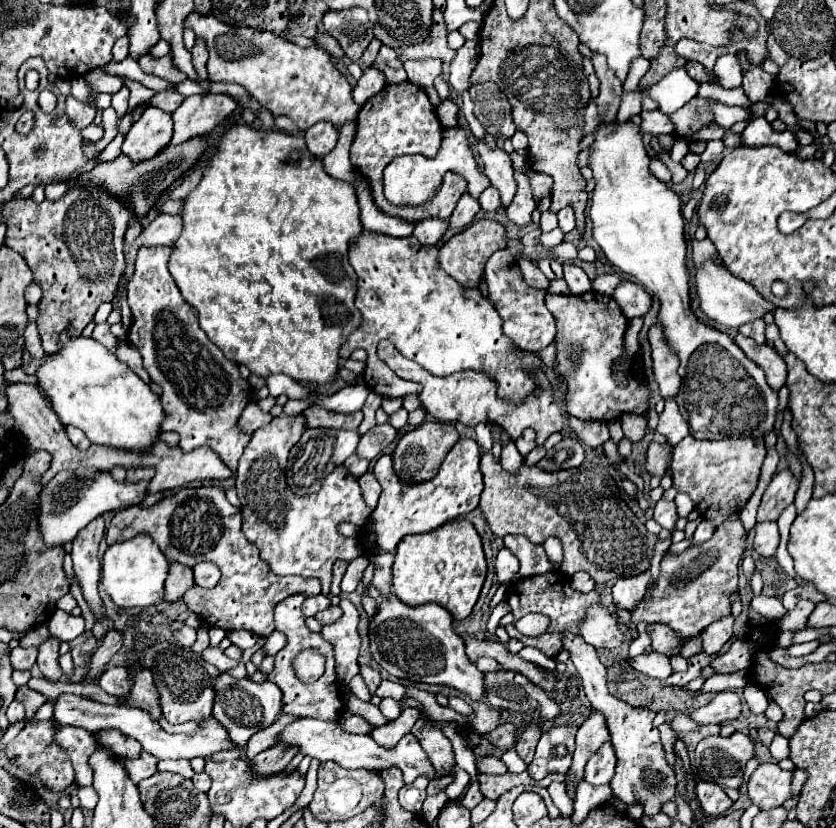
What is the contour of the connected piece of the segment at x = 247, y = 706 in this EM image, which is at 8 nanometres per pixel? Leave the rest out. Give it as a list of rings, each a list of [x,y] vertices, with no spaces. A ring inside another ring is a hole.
[[[221,672],[221,674],[215,678],[215,682],[213,682],[213,690],[215,690],[213,716],[215,716],[225,728],[229,728],[231,738],[233,738],[239,746],[243,746],[245,742],[249,742],[249,738],[251,738],[255,732],[263,730],[261,720],[267,720],[267,726],[271,726],[271,724],[277,720],[279,712],[281,712],[281,690],[279,690],[273,682],[269,682],[269,680],[265,680],[265,682],[259,684],[259,682],[253,682],[253,680],[249,680],[249,678],[237,680],[237,678],[233,678],[231,674]]]

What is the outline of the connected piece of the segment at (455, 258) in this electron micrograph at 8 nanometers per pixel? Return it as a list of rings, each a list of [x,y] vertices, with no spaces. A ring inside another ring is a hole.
[[[479,220],[473,222],[471,226],[467,226],[463,232],[455,234],[447,244],[441,246],[439,252],[439,262],[443,266],[443,270],[449,272],[449,276],[457,278],[457,282],[461,282],[463,286],[479,286],[479,280],[483,276],[483,268],[485,262],[489,260],[489,256],[501,248],[507,246],[507,236],[505,236],[505,228],[495,222],[495,220]]]

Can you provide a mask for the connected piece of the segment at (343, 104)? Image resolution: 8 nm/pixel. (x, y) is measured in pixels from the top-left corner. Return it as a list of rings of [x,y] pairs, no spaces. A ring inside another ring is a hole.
[[[197,12],[187,18],[185,26],[191,26],[195,34],[207,42],[209,82],[235,82],[243,86],[273,116],[287,116],[295,120],[301,130],[307,130],[321,120],[341,128],[347,120],[357,118],[361,106],[353,102],[351,84],[331,62],[331,54],[321,46],[313,44],[301,48],[273,32],[229,26],[215,16],[199,16]]]

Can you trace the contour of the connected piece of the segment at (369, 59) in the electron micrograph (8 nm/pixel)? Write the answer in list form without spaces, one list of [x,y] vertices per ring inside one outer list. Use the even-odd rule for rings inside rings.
[[[374,38],[370,42],[370,44],[368,45],[368,47],[366,48],[365,52],[361,57],[361,61],[362,63],[364,63],[366,67],[369,67],[374,64],[374,61],[378,55],[381,46],[382,43],[376,38]]]

